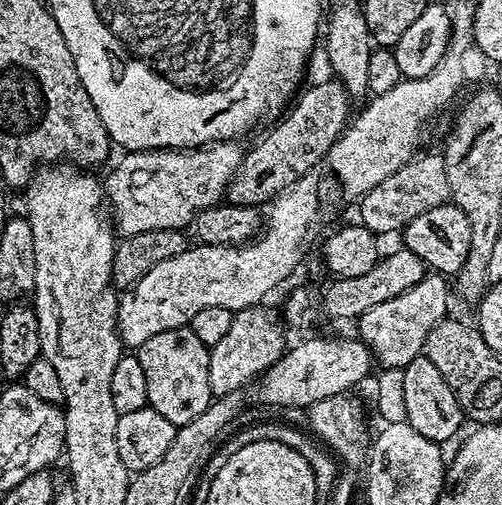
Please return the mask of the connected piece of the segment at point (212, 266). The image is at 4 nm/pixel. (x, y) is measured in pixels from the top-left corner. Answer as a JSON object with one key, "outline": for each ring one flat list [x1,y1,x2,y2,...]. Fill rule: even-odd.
{"outline":[[308,171,262,206,263,228,256,241,240,247,191,245,179,257,159,261,147,278,138,281,117,300,117,333,122,344,129,349,142,347,155,333,188,327,195,313,211,306,232,312,258,306,264,300,261,298,296,269,311,231,335,209,333,189,323,181,320,171]]}

